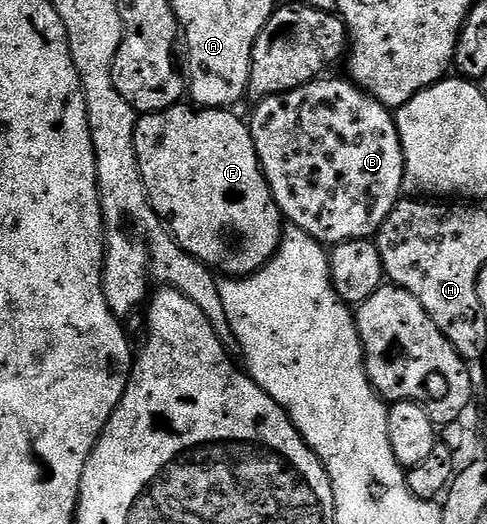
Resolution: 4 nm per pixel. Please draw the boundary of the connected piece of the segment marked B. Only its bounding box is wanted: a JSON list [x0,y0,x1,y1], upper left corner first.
[247,76,405,248]

